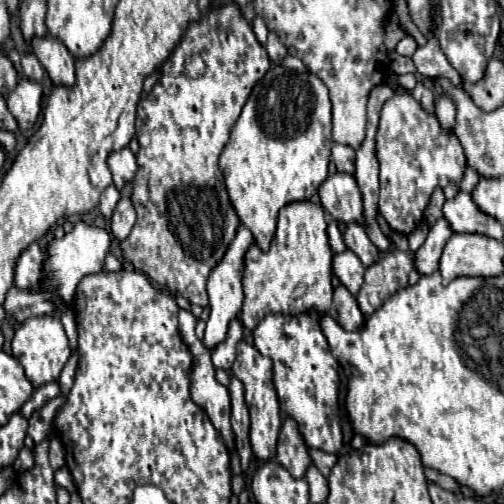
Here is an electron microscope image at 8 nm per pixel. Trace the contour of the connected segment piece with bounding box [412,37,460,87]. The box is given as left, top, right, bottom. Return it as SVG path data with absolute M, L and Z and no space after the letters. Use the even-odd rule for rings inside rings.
M428 39L428 43L424 47L418 47L416 53L412 55L412 61L418 69L420 75L424 77L448 77L456 87L460 87L460 75L454 71L454 67L450 67L444 51L440 49L438 39Z

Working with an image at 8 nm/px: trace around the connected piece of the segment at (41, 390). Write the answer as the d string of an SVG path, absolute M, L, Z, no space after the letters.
M48 383L48 385L38 387L38 389L34 391L34 395L24 403L24 407L20 409L20 413L28 419L36 409L40 409L44 403L48 403L50 399L54 399L58 393L60 393L58 383Z

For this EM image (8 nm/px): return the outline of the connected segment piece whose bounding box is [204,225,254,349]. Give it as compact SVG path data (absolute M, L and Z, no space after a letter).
M240 225L236 229L236 235L232 239L232 243L228 245L224 257L216 263L216 267L210 271L210 277L208 277L208 295L210 295L210 319L206 323L206 333L204 333L204 345L210 349L210 347L216 347L224 337L226 337L226 331L228 331L228 325L230 325L230 319L234 319L234 315L240 313L240 307L242 307L242 299L244 299L244 293L242 293L242 271L244 271L244 255L248 251L248 247L254 243L254 237L252 233Z

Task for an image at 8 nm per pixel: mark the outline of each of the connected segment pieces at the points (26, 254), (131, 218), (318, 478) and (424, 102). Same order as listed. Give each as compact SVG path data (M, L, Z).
M38 243L28 245L22 255L16 259L16 267L14 267L14 285L18 289L38 289L40 281L44 279L44 263L46 255L44 251L38 247Z
M120 197L110 223L112 223L112 235L116 239L122 241L130 235L134 223L136 223L136 211L134 211L134 205L132 205L130 197Z
M312 465L306 475L304 475L306 483L308 483L308 491L310 491L310 501L312 503L322 503L328 495L328 483L324 479L324 475Z
M418 82L414 90L405 93L411 94L428 113L435 114L433 92L422 82Z

